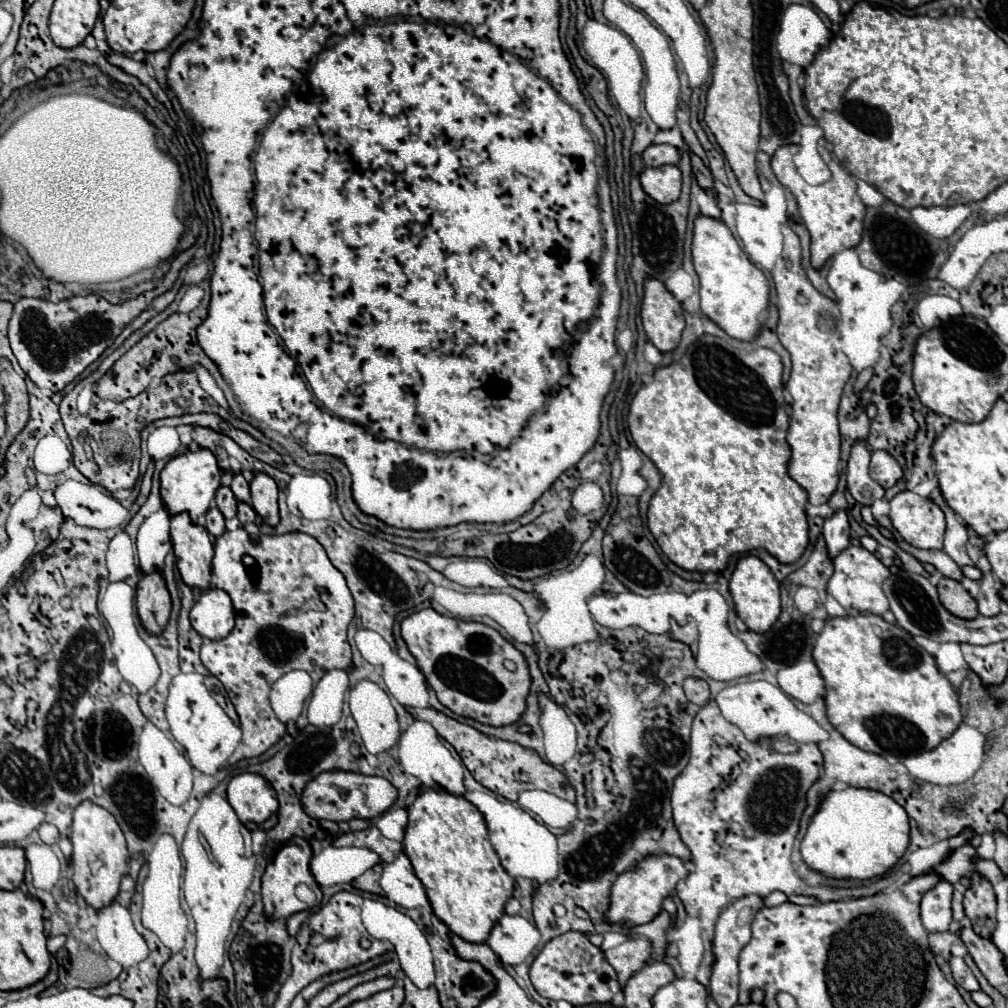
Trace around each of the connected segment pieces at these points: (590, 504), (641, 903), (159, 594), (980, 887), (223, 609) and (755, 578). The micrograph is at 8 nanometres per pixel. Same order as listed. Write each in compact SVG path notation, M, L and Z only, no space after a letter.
M581 482L575 490L573 490L573 498L571 498L571 506L577 514L589 514L595 512L597 508L601 508L603 504L603 490L599 484L595 482Z
M647 856L633 870L621 874L611 888L611 906L607 920L619 922L625 926L637 926L653 920L661 910L661 900L667 898L679 880L687 876L683 862L677 856Z
M161 572L145 574L137 586L137 614L149 634L161 634L171 614L171 598Z
M977 872L971 874L971 888L967 888L965 892L965 916L971 920L973 930L981 936L981 938L991 938L997 918L995 918L995 892L991 888L991 882L985 880L983 876L979 876Z
M209 588L191 610L193 628L209 640L225 638L235 626L235 610L227 592Z
M745 556L743 560L739 560L739 564L737 564L737 568L735 568L733 576L731 576L729 592L733 596L737 616L753 632L759 632L759 634L767 632L775 624L775 620L779 618L779 614L781 614L779 582L775 580L775 576L771 574L771 570L757 556Z

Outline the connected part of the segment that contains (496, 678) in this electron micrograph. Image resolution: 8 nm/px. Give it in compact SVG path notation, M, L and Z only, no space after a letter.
M427 608L401 622L401 636L439 702L457 716L489 726L505 726L521 720L527 708L531 674L525 656L495 628L441 616Z

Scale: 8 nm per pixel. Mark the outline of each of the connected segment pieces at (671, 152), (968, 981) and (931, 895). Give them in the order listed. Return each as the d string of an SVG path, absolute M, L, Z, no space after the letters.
M651 144L643 152L643 160L647 166L663 166L663 164L679 164L681 156L675 146Z
M951 956L949 964L951 964L951 970L953 970L953 978L955 978L955 982L957 982L959 986L963 986L963 988L969 990L969 992L979 990L979 982L977 982L977 978L973 976L973 972L969 970L969 966L965 964L963 958Z
M935 886L921 900L921 922L927 932L945 932L951 924L953 886Z

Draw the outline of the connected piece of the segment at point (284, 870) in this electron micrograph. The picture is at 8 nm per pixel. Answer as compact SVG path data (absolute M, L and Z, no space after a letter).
M293 838L289 840L273 858L273 862L267 864L263 876L261 876L261 896L263 896L263 914L267 920L287 920L291 914L307 910L309 906L303 904L295 896L297 884L307 884L311 890L315 890L317 902L321 902L321 888L315 882L315 878L309 872L309 862L311 862L311 846L303 838Z

